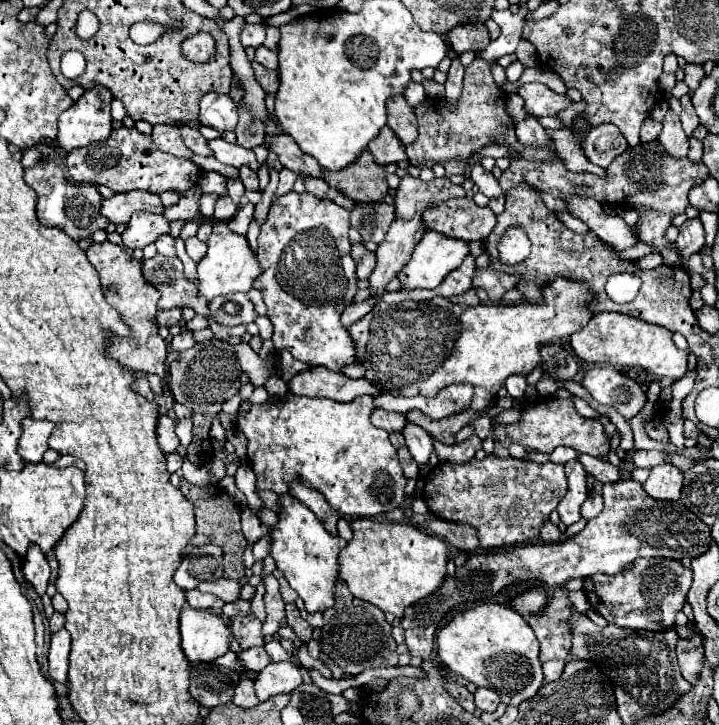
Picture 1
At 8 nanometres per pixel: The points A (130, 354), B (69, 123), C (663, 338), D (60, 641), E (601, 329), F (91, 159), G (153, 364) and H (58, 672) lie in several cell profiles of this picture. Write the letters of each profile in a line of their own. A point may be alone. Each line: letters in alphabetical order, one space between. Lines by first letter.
A G
B
C E
D H
F

